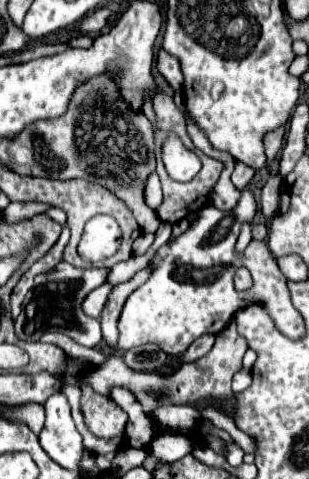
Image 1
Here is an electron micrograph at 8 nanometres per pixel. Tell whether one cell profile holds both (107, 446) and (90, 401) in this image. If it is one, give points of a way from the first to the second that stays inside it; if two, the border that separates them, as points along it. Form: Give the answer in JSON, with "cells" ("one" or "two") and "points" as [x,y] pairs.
{"cells":"two","points":[[80,400],[80,409],[87,428],[95,436],[121,441]]}

